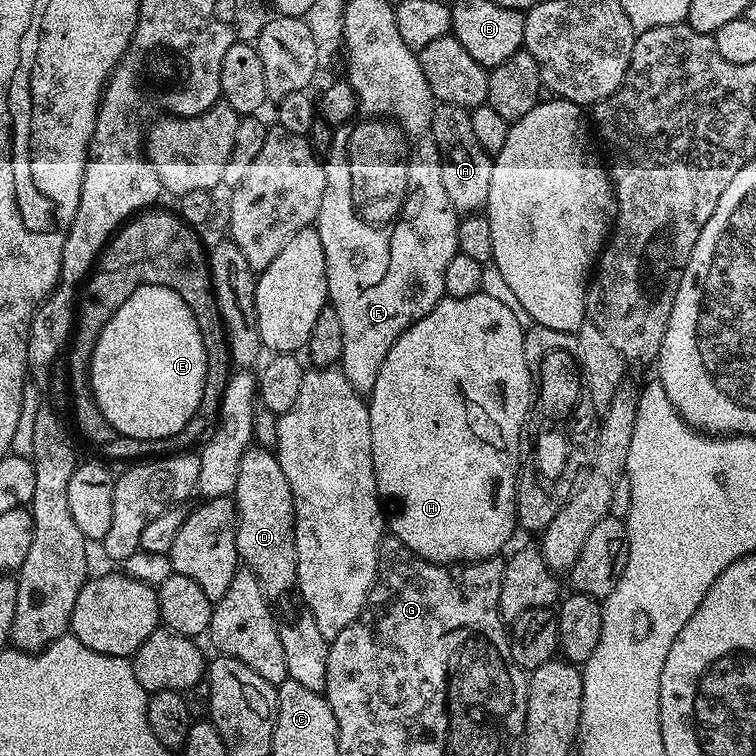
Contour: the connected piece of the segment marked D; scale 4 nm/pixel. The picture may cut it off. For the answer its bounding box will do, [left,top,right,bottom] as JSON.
[236,446,297,601]

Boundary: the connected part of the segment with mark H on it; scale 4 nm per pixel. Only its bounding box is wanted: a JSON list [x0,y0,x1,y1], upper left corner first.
[367,291,534,564]

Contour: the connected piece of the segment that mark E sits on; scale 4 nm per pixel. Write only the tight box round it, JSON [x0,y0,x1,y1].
[88,284,206,442]

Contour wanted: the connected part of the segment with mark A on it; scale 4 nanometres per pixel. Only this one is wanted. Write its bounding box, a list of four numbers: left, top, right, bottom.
[432,104,493,214]

